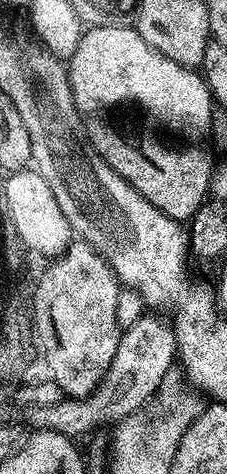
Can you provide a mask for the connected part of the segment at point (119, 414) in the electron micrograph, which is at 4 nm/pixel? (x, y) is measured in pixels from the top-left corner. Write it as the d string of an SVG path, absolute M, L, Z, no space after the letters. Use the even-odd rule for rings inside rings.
M146 313L134 325L121 332L118 350L114 355L114 361L111 362L110 369L97 382L99 383L97 388L94 387L88 396L80 397L80 407L84 407L84 411L88 411L88 428L84 427L88 433L97 430L100 425L119 423L132 414L137 414L141 410L140 407L159 389L172 365L175 366L178 355L175 328L169 320L166 322L160 315L163 314Z

